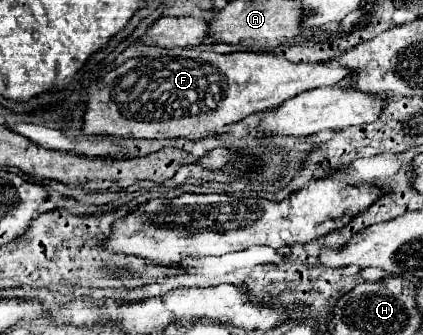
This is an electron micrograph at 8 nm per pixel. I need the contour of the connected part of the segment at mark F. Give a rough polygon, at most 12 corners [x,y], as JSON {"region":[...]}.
{"region":[[159,49],[87,89],[85,135],[175,139],[347,69]]}

